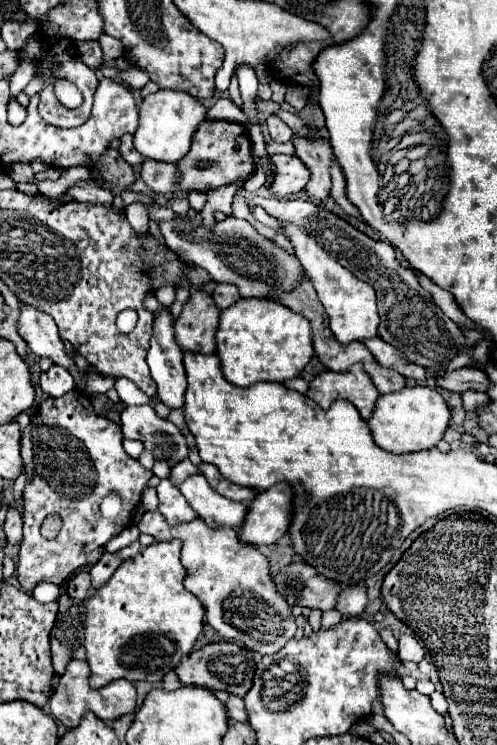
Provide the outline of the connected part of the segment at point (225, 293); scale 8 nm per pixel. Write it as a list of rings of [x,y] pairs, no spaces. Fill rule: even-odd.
[[[219,283],[219,285],[213,289],[213,297],[215,297],[217,307],[227,309],[227,307],[231,307],[233,303],[237,303],[241,295],[239,295],[239,289],[237,289],[235,285],[231,285],[231,283]]]

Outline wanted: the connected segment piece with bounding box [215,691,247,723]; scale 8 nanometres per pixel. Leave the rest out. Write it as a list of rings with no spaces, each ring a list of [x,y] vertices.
[[[217,691],[215,695],[217,695],[219,699],[223,699],[223,703],[229,707],[229,719],[247,723],[247,709],[245,709],[243,699],[239,699],[239,697],[235,697],[235,695],[227,695],[227,693],[223,693],[223,691]]]

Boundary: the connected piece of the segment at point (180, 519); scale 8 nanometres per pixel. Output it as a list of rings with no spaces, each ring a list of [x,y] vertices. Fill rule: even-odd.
[[[161,479],[157,485],[157,497],[159,497],[159,513],[167,519],[169,525],[179,525],[179,523],[189,523],[197,519],[197,511],[183,499],[181,491],[171,487],[169,479]]]

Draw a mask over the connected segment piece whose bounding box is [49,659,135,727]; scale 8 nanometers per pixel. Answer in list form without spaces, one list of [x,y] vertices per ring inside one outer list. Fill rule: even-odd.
[[[73,659],[67,665],[67,671],[61,675],[59,685],[57,685],[57,689],[55,689],[55,693],[49,701],[53,715],[65,727],[77,727],[85,711],[93,711],[103,721],[113,721],[113,719],[119,719],[121,715],[127,715],[135,709],[135,687],[133,687],[131,681],[117,679],[117,681],[105,685],[103,689],[91,689],[89,687],[89,673],[91,671],[89,671],[89,665],[85,661]]]

